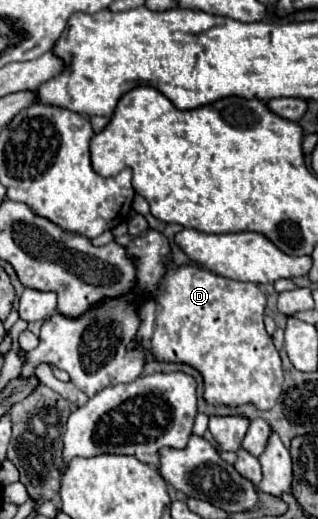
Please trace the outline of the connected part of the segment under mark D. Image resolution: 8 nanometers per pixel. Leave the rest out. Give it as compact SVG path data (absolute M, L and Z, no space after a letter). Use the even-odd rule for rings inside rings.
M185 265L177 267L177 271L167 273L153 297L141 303L143 323L139 329L139 337L143 339L143 345L153 353L155 359L187 363L195 367L205 379L203 397L209 403L215 405L253 403L257 409L271 409L275 405L275 401L281 395L283 369L281 369L281 357L263 325L265 293L255 283L227 279L207 269Z

